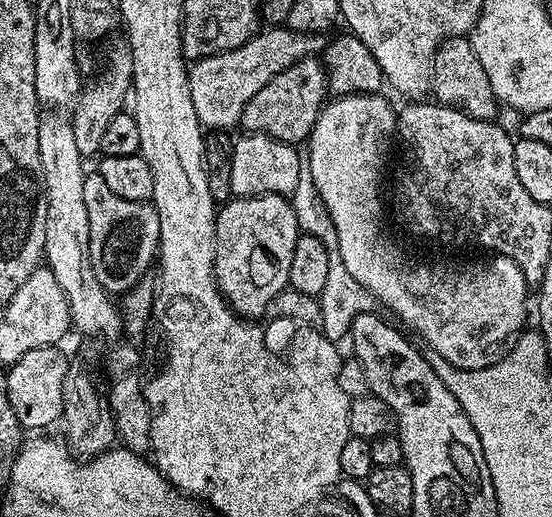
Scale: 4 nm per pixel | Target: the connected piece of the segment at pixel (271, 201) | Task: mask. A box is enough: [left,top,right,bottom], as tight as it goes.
[215,193,301,319]

